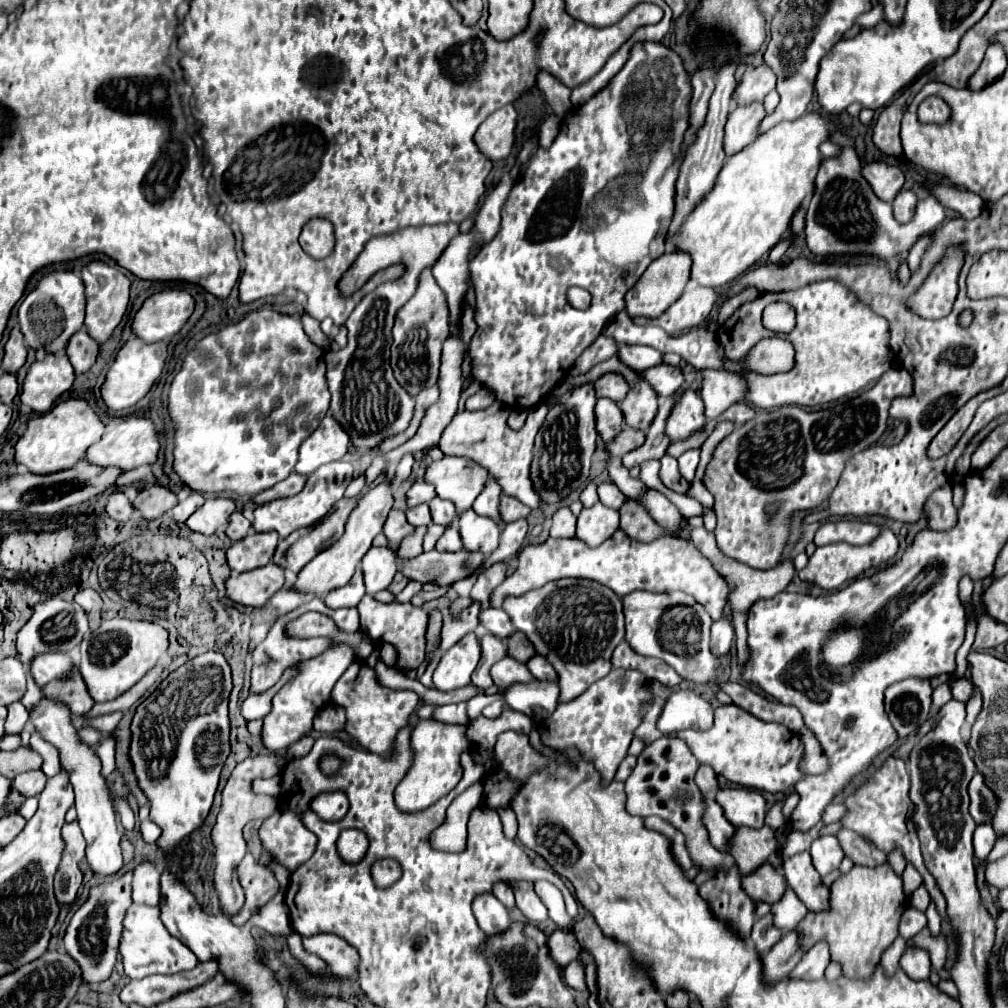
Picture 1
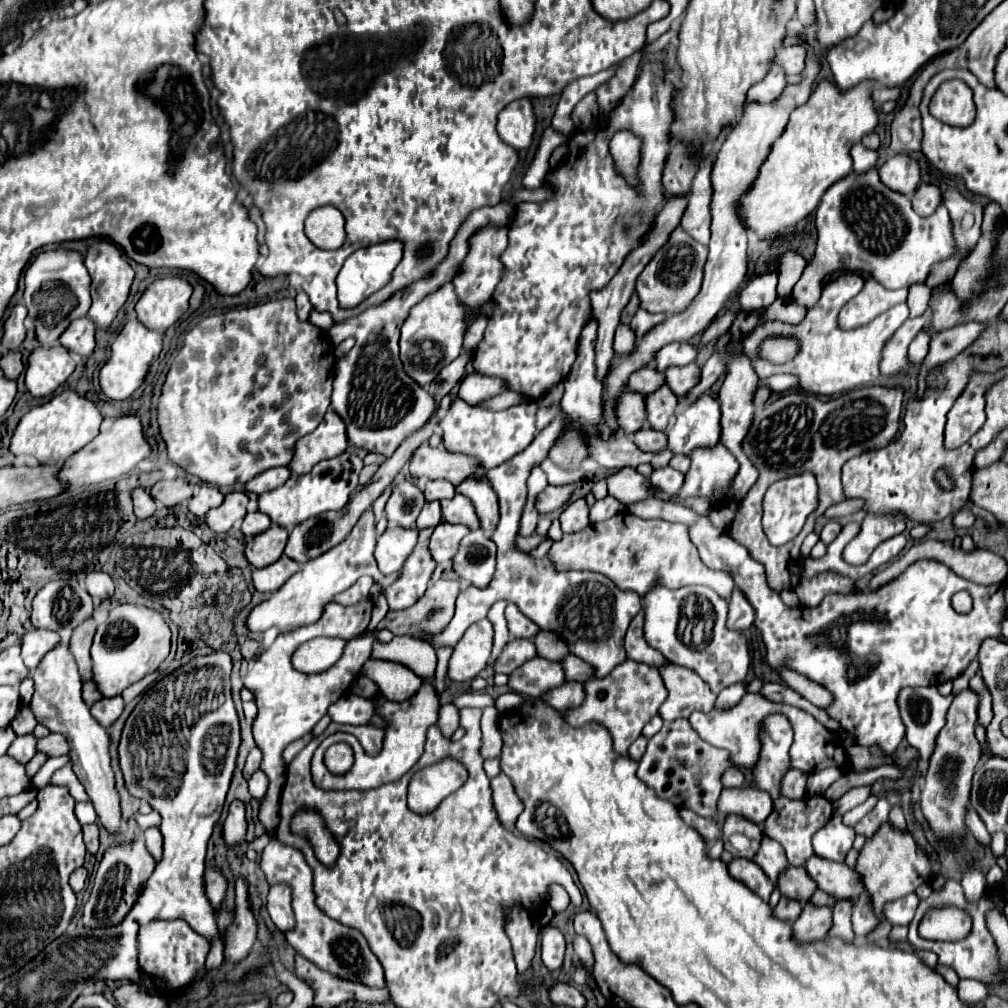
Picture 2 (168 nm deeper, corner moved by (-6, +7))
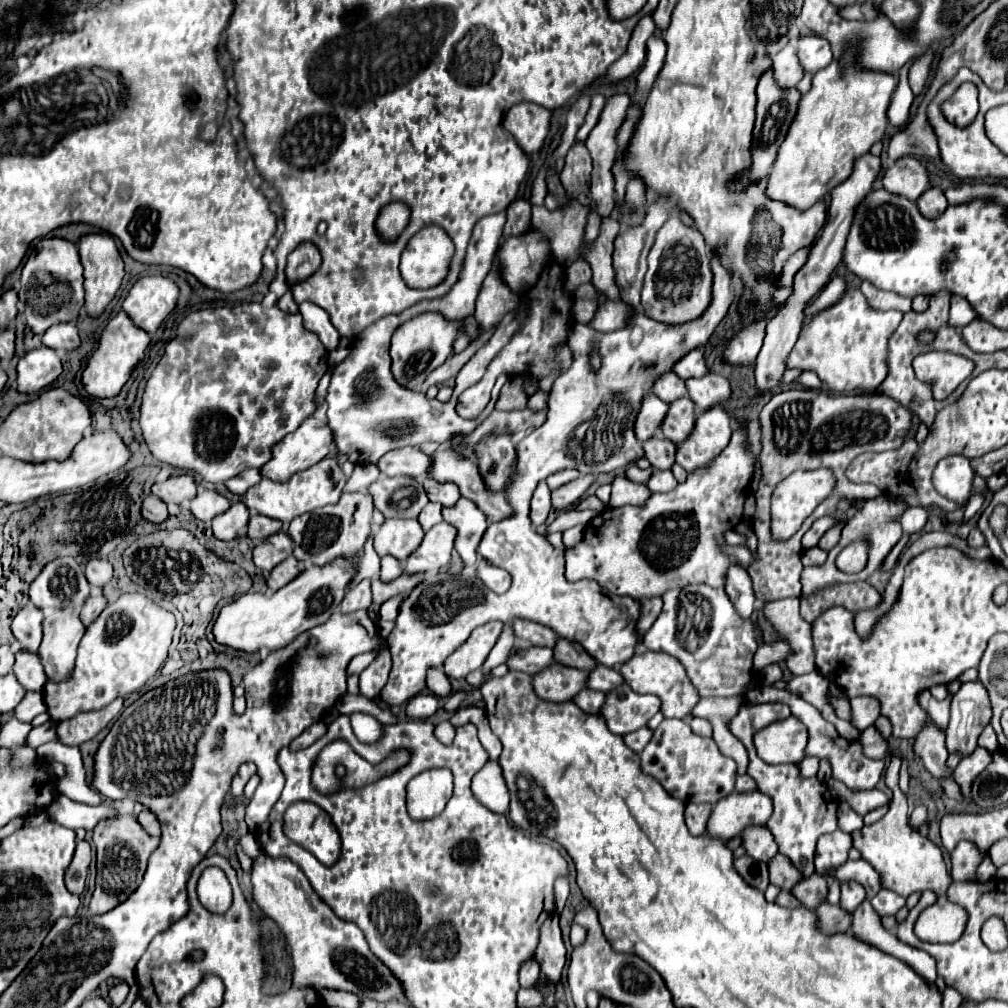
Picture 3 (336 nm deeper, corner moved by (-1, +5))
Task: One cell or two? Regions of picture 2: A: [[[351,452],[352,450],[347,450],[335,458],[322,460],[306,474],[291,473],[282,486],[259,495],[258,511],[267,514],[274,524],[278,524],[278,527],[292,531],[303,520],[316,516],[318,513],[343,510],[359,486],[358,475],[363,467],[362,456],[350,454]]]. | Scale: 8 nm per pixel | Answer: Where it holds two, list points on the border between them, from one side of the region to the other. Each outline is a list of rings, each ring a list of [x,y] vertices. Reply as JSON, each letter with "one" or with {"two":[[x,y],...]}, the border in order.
{"A":"one"}

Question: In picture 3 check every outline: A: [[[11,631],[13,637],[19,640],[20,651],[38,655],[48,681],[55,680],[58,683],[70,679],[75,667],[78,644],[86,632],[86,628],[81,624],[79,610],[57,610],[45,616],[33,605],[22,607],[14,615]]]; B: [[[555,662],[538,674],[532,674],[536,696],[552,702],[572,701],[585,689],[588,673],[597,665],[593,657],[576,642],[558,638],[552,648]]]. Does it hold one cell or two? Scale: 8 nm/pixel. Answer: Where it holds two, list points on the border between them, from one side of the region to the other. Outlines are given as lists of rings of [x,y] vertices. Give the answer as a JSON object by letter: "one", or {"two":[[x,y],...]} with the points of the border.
{"A":{"two":[[45,616],[41,622],[41,640],[35,650],[36,652]]},"B":{"two":[[555,662],[572,667],[588,672]]}}

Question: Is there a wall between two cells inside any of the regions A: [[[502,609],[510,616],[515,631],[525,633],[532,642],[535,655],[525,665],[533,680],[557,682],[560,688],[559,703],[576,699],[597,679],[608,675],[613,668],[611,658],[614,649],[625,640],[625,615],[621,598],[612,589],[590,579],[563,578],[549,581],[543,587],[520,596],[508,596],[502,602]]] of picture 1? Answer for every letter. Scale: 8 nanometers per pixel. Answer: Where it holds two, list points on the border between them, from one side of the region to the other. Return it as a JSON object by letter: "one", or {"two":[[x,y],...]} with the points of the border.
{"A":{"two":[[535,654],[540,654],[550,663],[557,681]]}}

